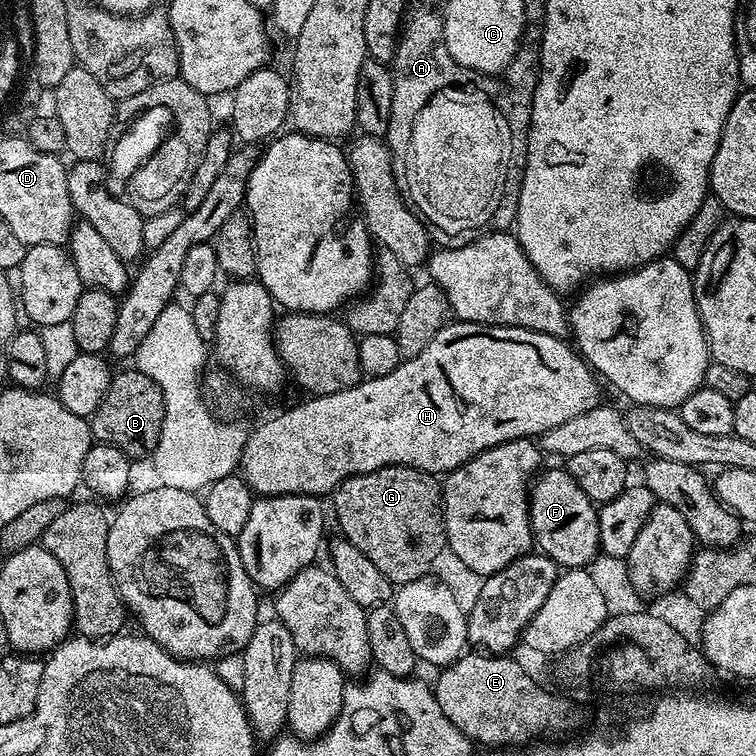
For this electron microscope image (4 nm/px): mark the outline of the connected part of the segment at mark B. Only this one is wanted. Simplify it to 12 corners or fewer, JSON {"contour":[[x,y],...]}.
{"contour":[[128,366],[90,418],[93,437],[130,458],[162,434],[162,390]]}

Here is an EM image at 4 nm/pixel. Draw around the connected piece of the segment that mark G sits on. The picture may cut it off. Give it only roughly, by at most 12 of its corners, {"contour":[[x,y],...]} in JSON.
{"contour":[[401,464],[331,493],[339,535],[394,586],[446,546],[442,484]]}

